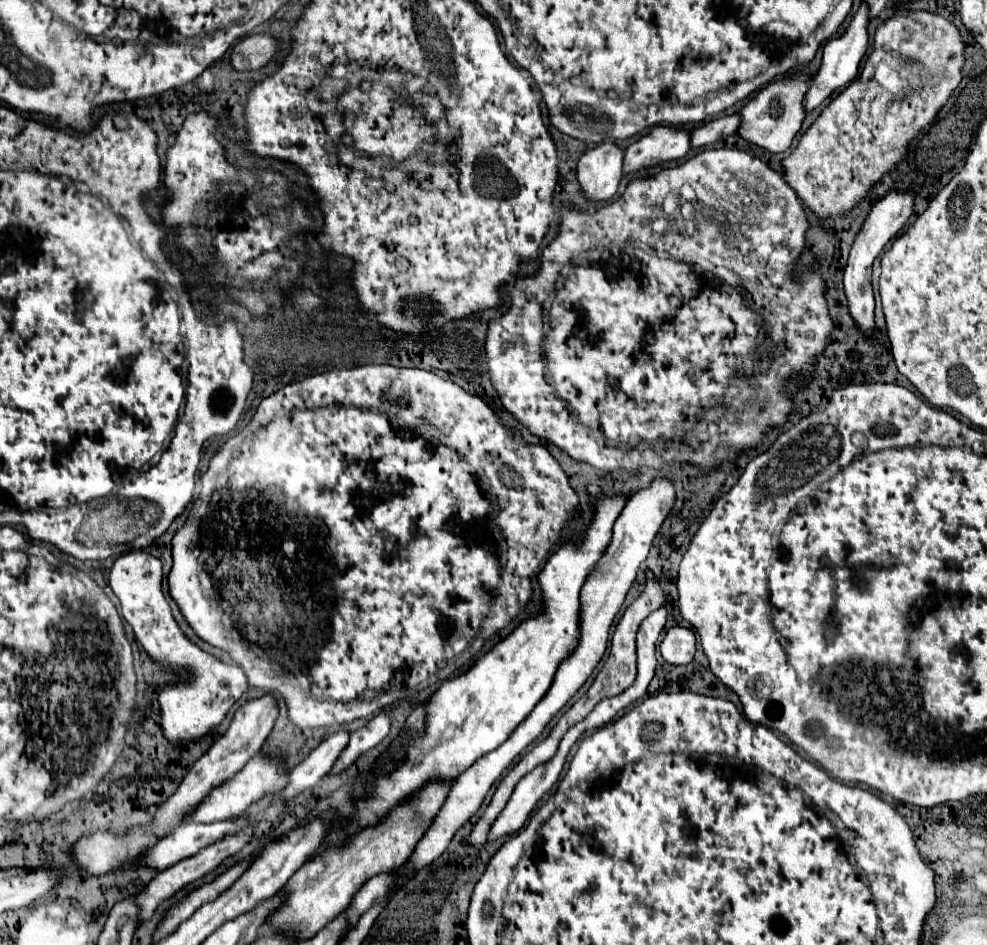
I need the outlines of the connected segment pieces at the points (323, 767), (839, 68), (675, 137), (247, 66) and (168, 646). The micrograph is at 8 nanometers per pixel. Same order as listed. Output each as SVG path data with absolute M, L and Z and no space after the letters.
M340 729L330 733L300 765L292 769L288 787L278 795L282 799L288 799L288 797L296 797L304 789L314 787L324 775L330 773L332 765L336 763L338 755L346 749L348 741L350 741L350 731Z
M862 3L858 13L854 15L854 19L850 21L846 33L842 37L834 37L834 39L828 39L826 45L824 45L824 55L822 55L822 65L818 69L818 73L814 75L812 83L810 83L810 89L804 97L804 111L810 113L814 111L818 105L822 105L834 91L838 91L840 87L848 85L856 73L858 73L858 63L860 59L864 57L868 49L868 5Z
M654 127L646 137L632 143L624 153L624 175L648 169L658 163L682 159L690 151L690 131L674 127Z
M250 35L244 37L234 49L230 63L236 71L250 71L250 69L260 69L266 65L278 49L278 41L270 35Z
M130 551L116 559L110 571L110 587L122 605L124 619L132 625L136 639L144 645L148 655L166 667L188 667L192 671L192 683L176 683L160 691L162 731L172 743L196 741L210 733L228 713L228 709L248 689L246 673L238 665L228 665L198 649L190 643L176 625L170 605L162 593L162 563L150 553Z

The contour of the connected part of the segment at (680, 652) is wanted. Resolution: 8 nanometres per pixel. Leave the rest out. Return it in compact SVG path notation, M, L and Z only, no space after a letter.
M672 627L660 643L660 655L670 665L688 665L694 659L696 637L692 629Z

